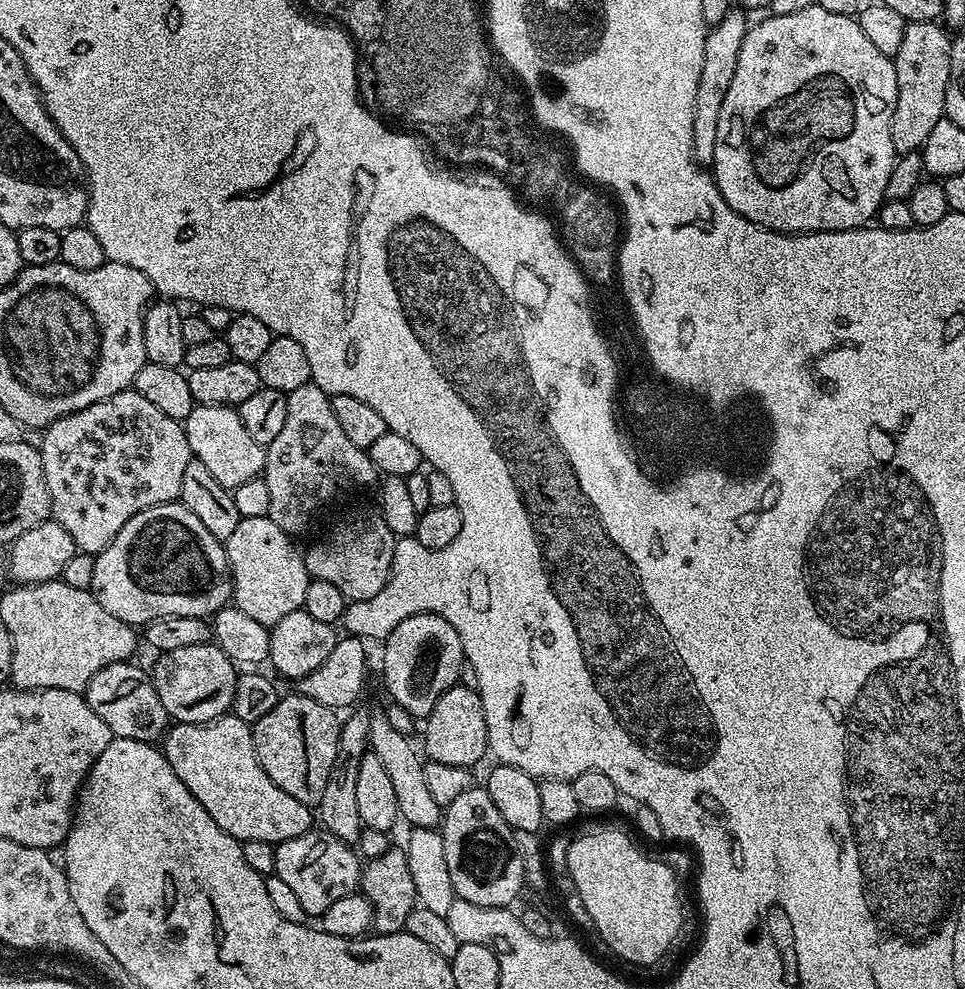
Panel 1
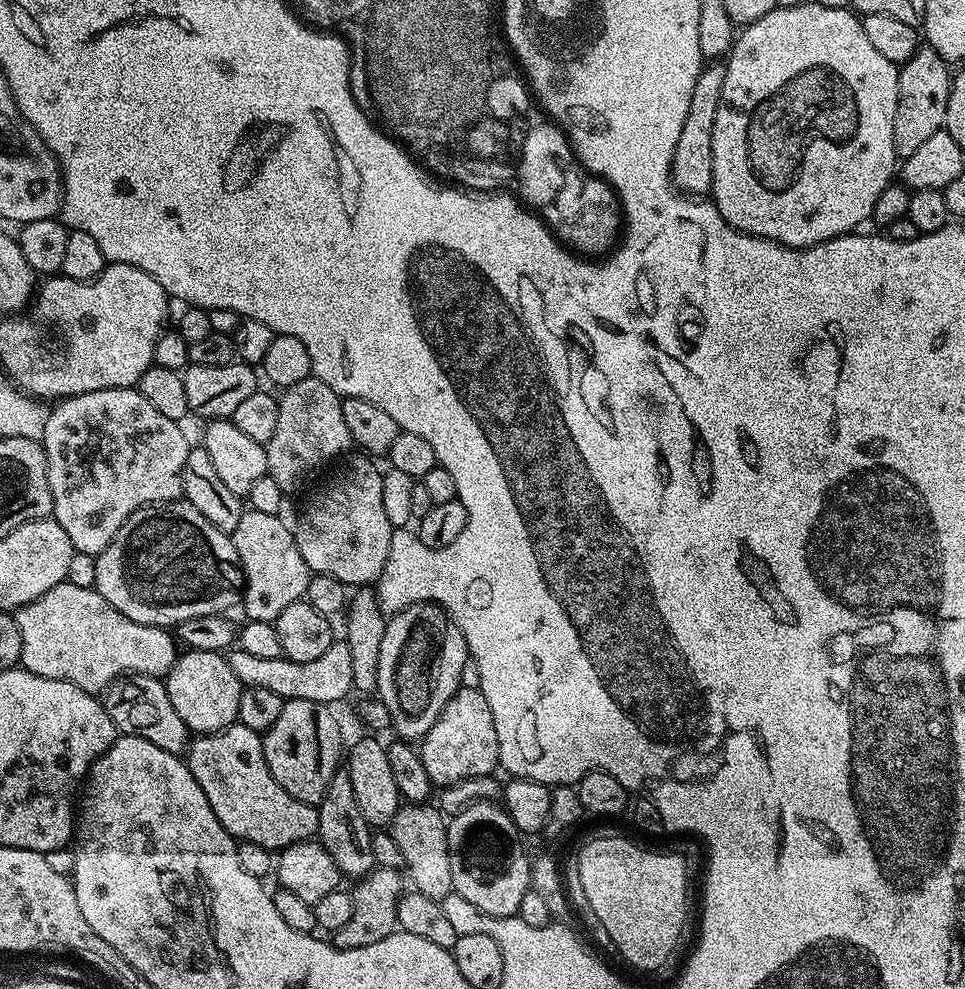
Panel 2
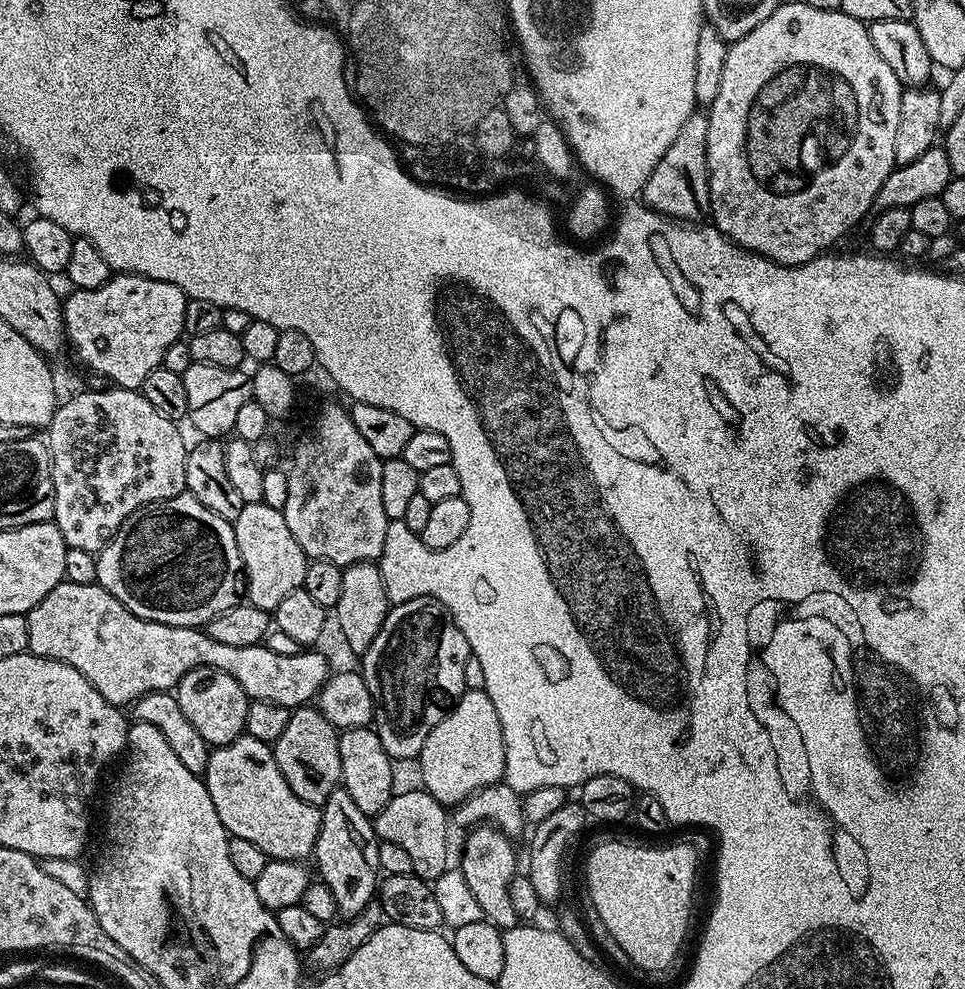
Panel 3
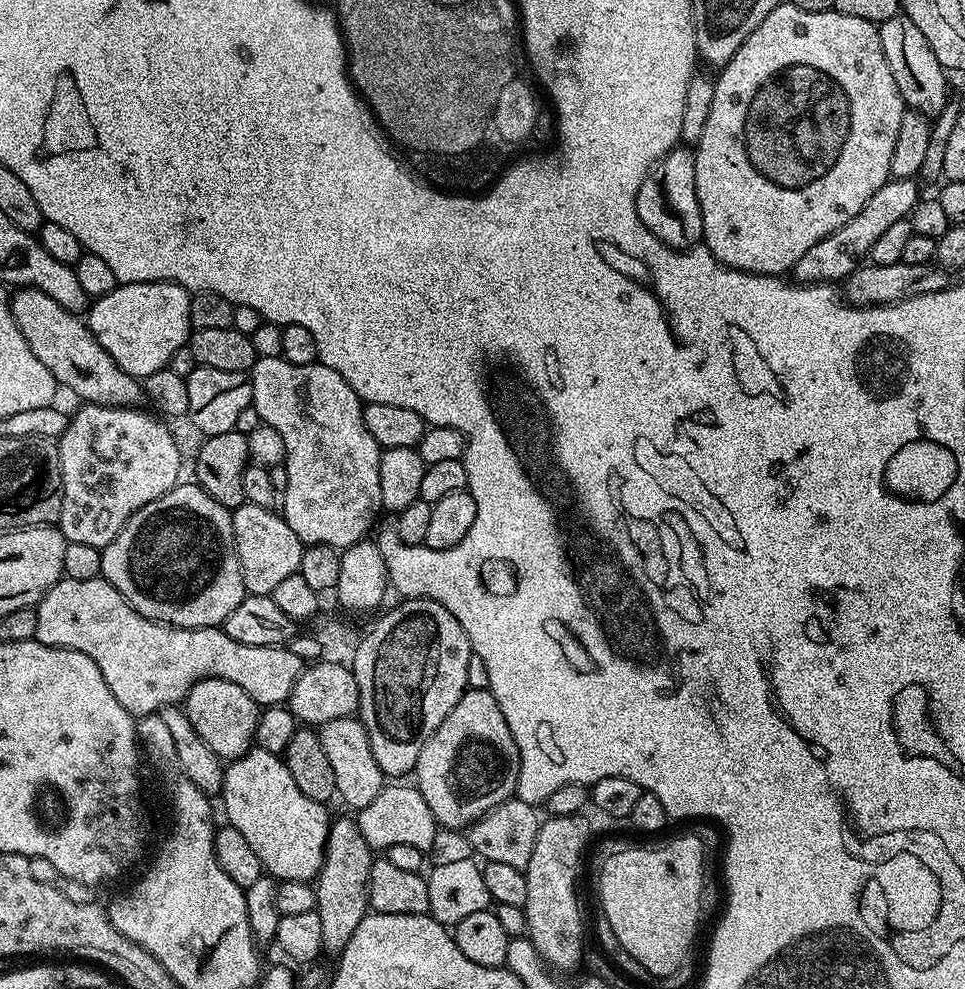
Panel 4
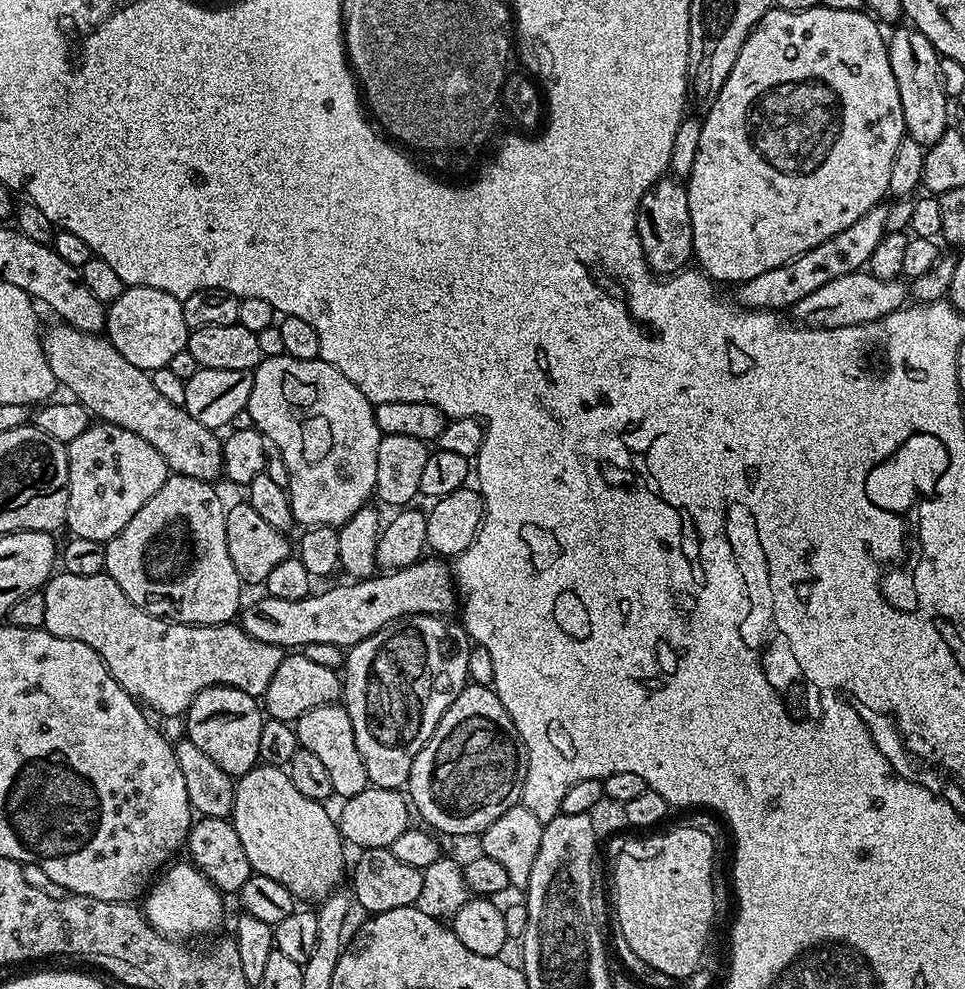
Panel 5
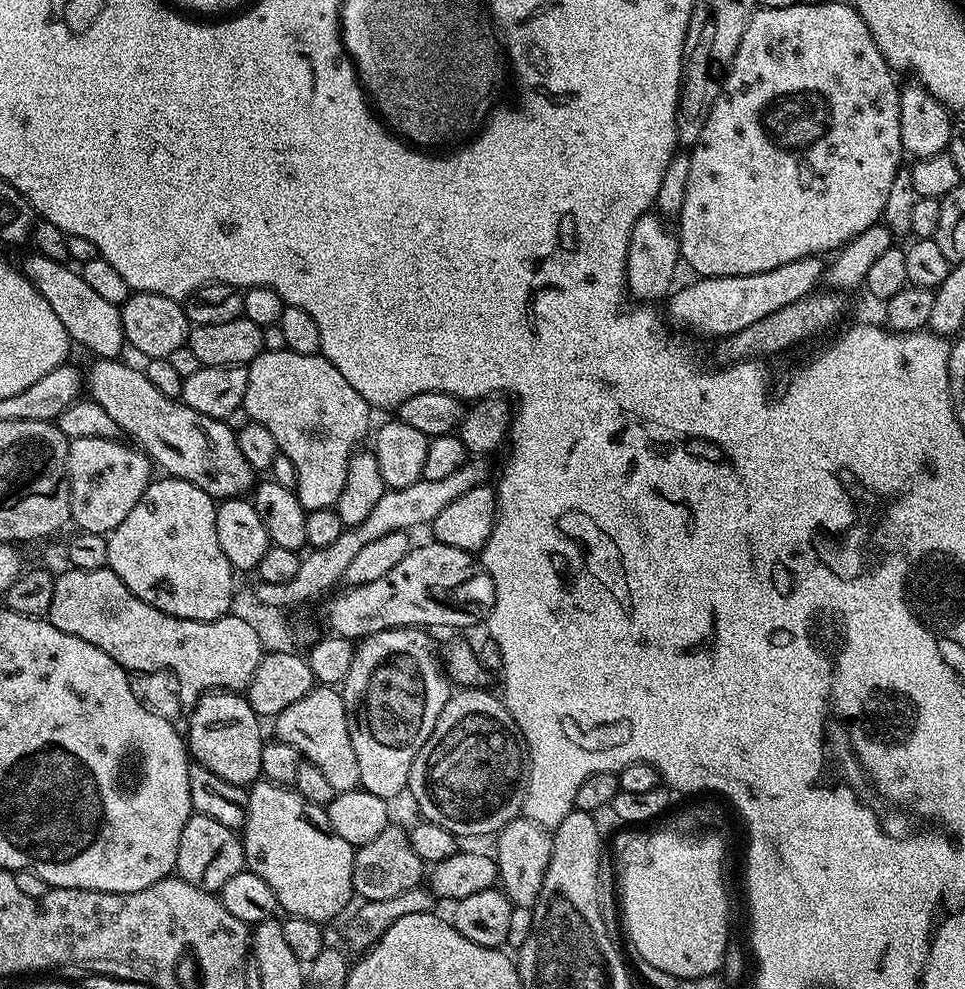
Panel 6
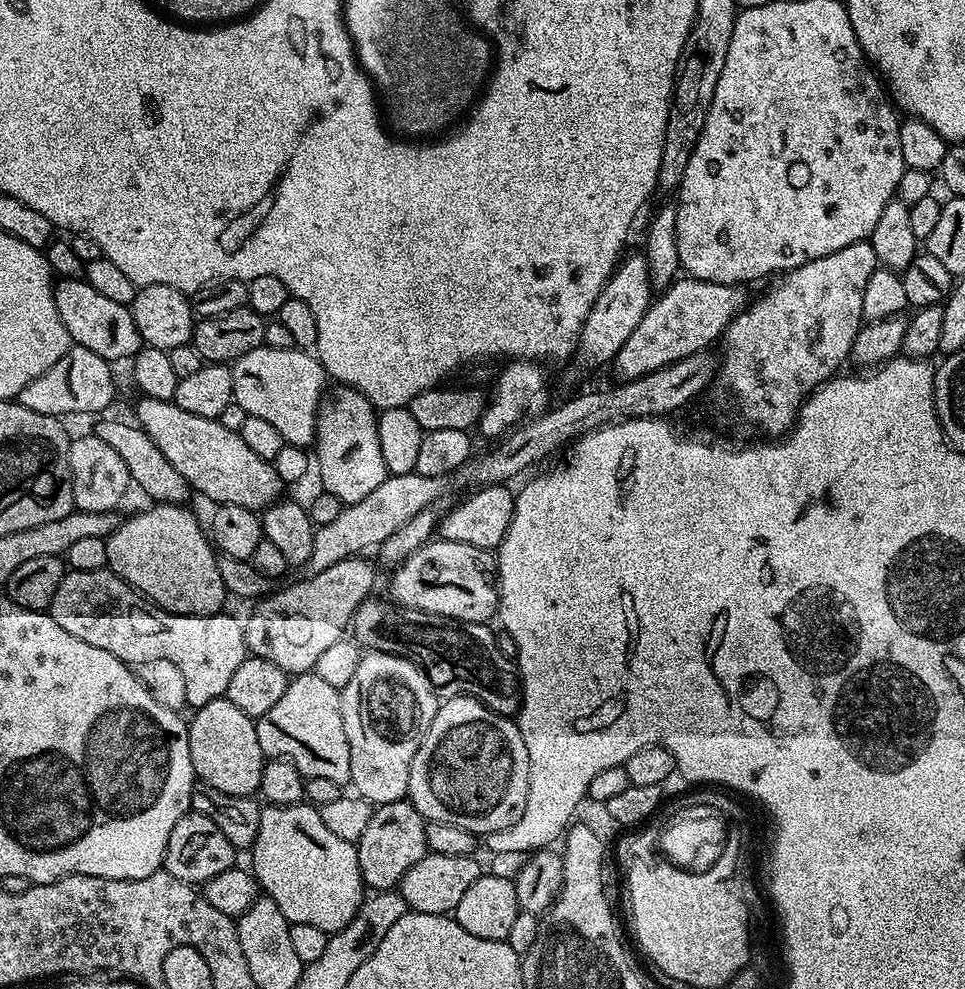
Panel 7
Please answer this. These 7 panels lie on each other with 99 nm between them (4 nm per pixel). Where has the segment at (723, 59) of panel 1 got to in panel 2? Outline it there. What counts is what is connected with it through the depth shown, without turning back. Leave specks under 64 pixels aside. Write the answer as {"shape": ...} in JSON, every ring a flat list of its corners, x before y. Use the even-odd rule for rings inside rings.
{"shape":[[712,62,701,67,694,82,694,94,690,94,690,110,686,122,682,122,682,134,674,148,672,159,672,183,679,191,700,198,711,193,714,174,714,118,718,118,718,106,722,106,722,86,726,78,723,63]]}

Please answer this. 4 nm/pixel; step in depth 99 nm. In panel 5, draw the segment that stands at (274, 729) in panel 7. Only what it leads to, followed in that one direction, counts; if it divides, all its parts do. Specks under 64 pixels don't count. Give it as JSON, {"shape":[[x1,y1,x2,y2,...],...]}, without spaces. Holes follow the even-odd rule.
{"shape":[[343,703,314,706,314,710,302,714,294,721,294,727,301,748,310,750,310,754,317,756,322,766,326,766,337,797,347,798,362,794,362,790,369,787,366,766,362,762,362,754,358,754,358,742,354,742,354,726]]}

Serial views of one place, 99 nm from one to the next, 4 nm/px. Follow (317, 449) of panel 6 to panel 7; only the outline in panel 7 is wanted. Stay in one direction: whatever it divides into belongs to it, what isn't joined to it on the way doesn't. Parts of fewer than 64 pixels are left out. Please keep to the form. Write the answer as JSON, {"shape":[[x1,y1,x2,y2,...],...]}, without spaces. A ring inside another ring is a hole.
{"shape":[[297,347,250,350,232,369,232,398,249,416,266,418,282,434,285,444,307,449,316,439,316,412,326,395,326,373,315,355]]}

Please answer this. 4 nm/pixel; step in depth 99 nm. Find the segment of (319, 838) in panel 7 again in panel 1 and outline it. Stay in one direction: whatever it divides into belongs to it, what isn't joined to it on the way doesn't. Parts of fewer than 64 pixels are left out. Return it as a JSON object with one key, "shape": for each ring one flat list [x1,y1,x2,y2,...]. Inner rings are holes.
{"shape":[[225,714,208,724,173,723,162,737,162,751,166,762,174,766,174,774,186,782,186,790,202,802,220,829,236,840,279,845,313,827,313,809,274,786,262,770,258,754,254,754,252,729,242,718]]}

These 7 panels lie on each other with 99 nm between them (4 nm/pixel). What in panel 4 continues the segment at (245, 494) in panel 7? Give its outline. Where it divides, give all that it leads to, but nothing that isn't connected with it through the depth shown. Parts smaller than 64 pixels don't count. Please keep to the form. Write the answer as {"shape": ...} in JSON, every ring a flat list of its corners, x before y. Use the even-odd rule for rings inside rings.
{"shape":[[37,288,13,291,10,299,18,330,22,330,22,338,26,338,34,358,38,358,38,362,42,362,42,366,50,370,50,374,61,389,69,388,77,396,77,401,85,404,104,404,108,408,134,408,141,403,139,400,145,399,141,381,135,376,126,374,126,370,122,370,122,366,118,366,118,362,110,358,110,354,92,337,92,331,77,313,58,306,58,302,50,298,50,294,42,294,42,290]]}

